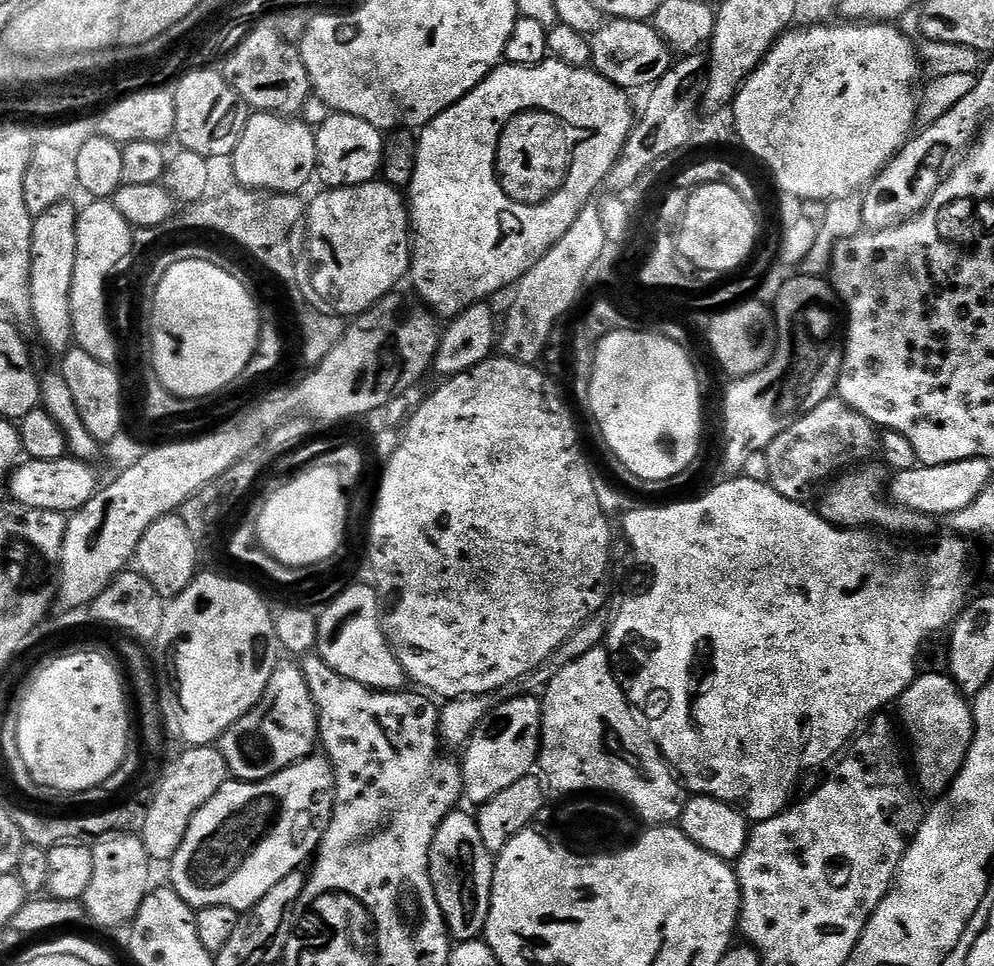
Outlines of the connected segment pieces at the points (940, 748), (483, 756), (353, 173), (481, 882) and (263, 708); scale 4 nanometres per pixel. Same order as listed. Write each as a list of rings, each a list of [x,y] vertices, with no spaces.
[[[941,672],[917,675],[915,682],[898,701],[900,716],[904,719],[905,730],[908,731],[908,740],[912,743],[910,760],[914,765],[915,779],[918,784],[920,779],[921,789],[924,787],[926,791],[936,792],[935,794],[947,792],[956,780],[956,775],[966,762],[972,740],[976,737],[976,723],[972,717],[969,697],[961,692],[951,675]]]
[[[516,696],[508,700],[496,712],[492,725],[481,727],[466,745],[462,771],[464,796],[473,806],[485,804],[490,798],[502,794],[537,767],[540,754],[540,731],[542,730],[541,701],[532,696]]]
[[[345,112],[328,114],[316,134],[316,171],[318,180],[329,189],[371,184],[381,175],[384,163],[385,133],[370,122]]]
[[[457,810],[447,816],[442,826],[438,826],[432,843],[430,874],[444,921],[457,941],[474,940],[483,933],[492,897],[493,867],[493,853],[488,852],[482,842],[475,815],[467,816],[463,810]]]
[[[296,662],[288,663],[292,664],[276,665],[260,703],[220,737],[218,747],[226,760],[229,777],[249,782],[265,780],[317,751],[320,727],[310,686],[303,667]]]

